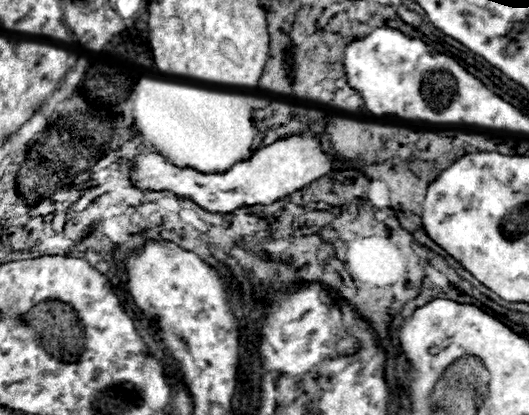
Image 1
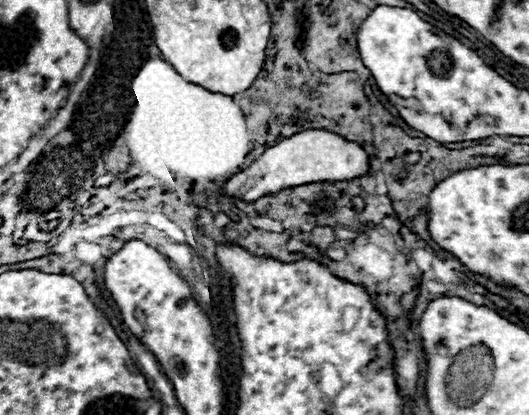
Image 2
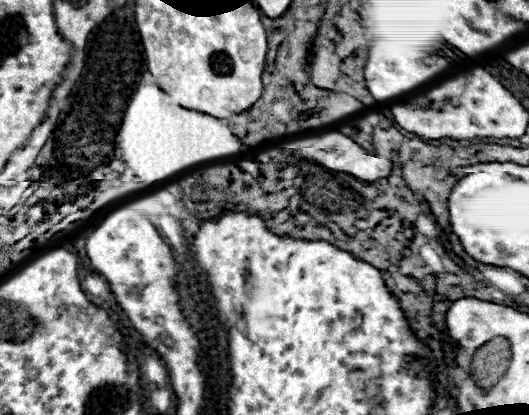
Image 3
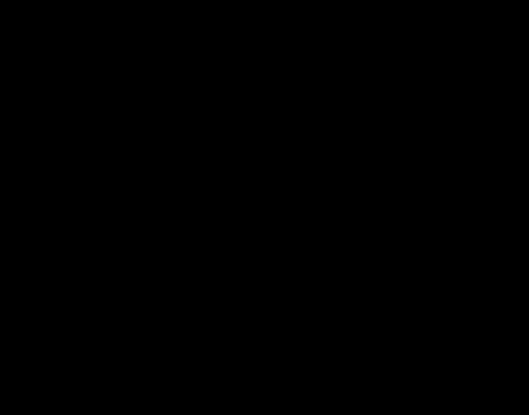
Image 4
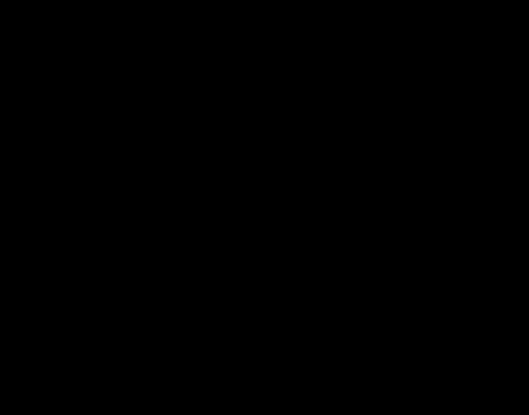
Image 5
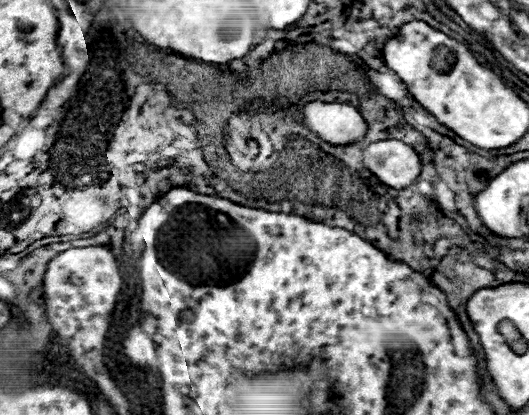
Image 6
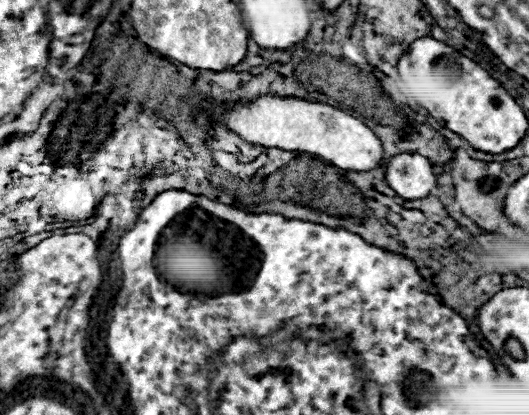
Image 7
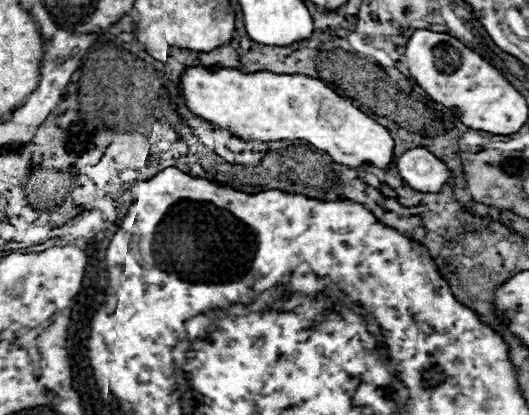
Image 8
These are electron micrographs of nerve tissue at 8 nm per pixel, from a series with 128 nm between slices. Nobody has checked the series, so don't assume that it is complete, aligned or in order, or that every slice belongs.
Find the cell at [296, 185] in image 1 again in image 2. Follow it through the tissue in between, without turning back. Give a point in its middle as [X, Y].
[313, 156]

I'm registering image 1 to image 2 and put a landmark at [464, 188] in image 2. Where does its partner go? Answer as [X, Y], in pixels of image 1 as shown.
[470, 182]

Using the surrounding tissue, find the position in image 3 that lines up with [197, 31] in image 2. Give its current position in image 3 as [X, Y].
[193, 51]

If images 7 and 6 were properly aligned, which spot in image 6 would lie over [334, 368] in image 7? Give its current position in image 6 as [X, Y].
[330, 357]

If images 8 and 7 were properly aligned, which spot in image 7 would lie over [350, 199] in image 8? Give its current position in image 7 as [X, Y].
[349, 210]

